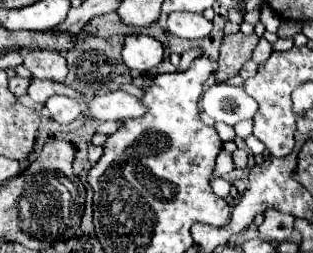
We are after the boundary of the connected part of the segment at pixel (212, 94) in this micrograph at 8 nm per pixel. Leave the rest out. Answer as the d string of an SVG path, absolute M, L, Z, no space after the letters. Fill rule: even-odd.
M225 83L209 87L201 99L201 105L211 119L231 127L239 121L253 119L257 113L257 101L249 97L243 87L231 87Z

